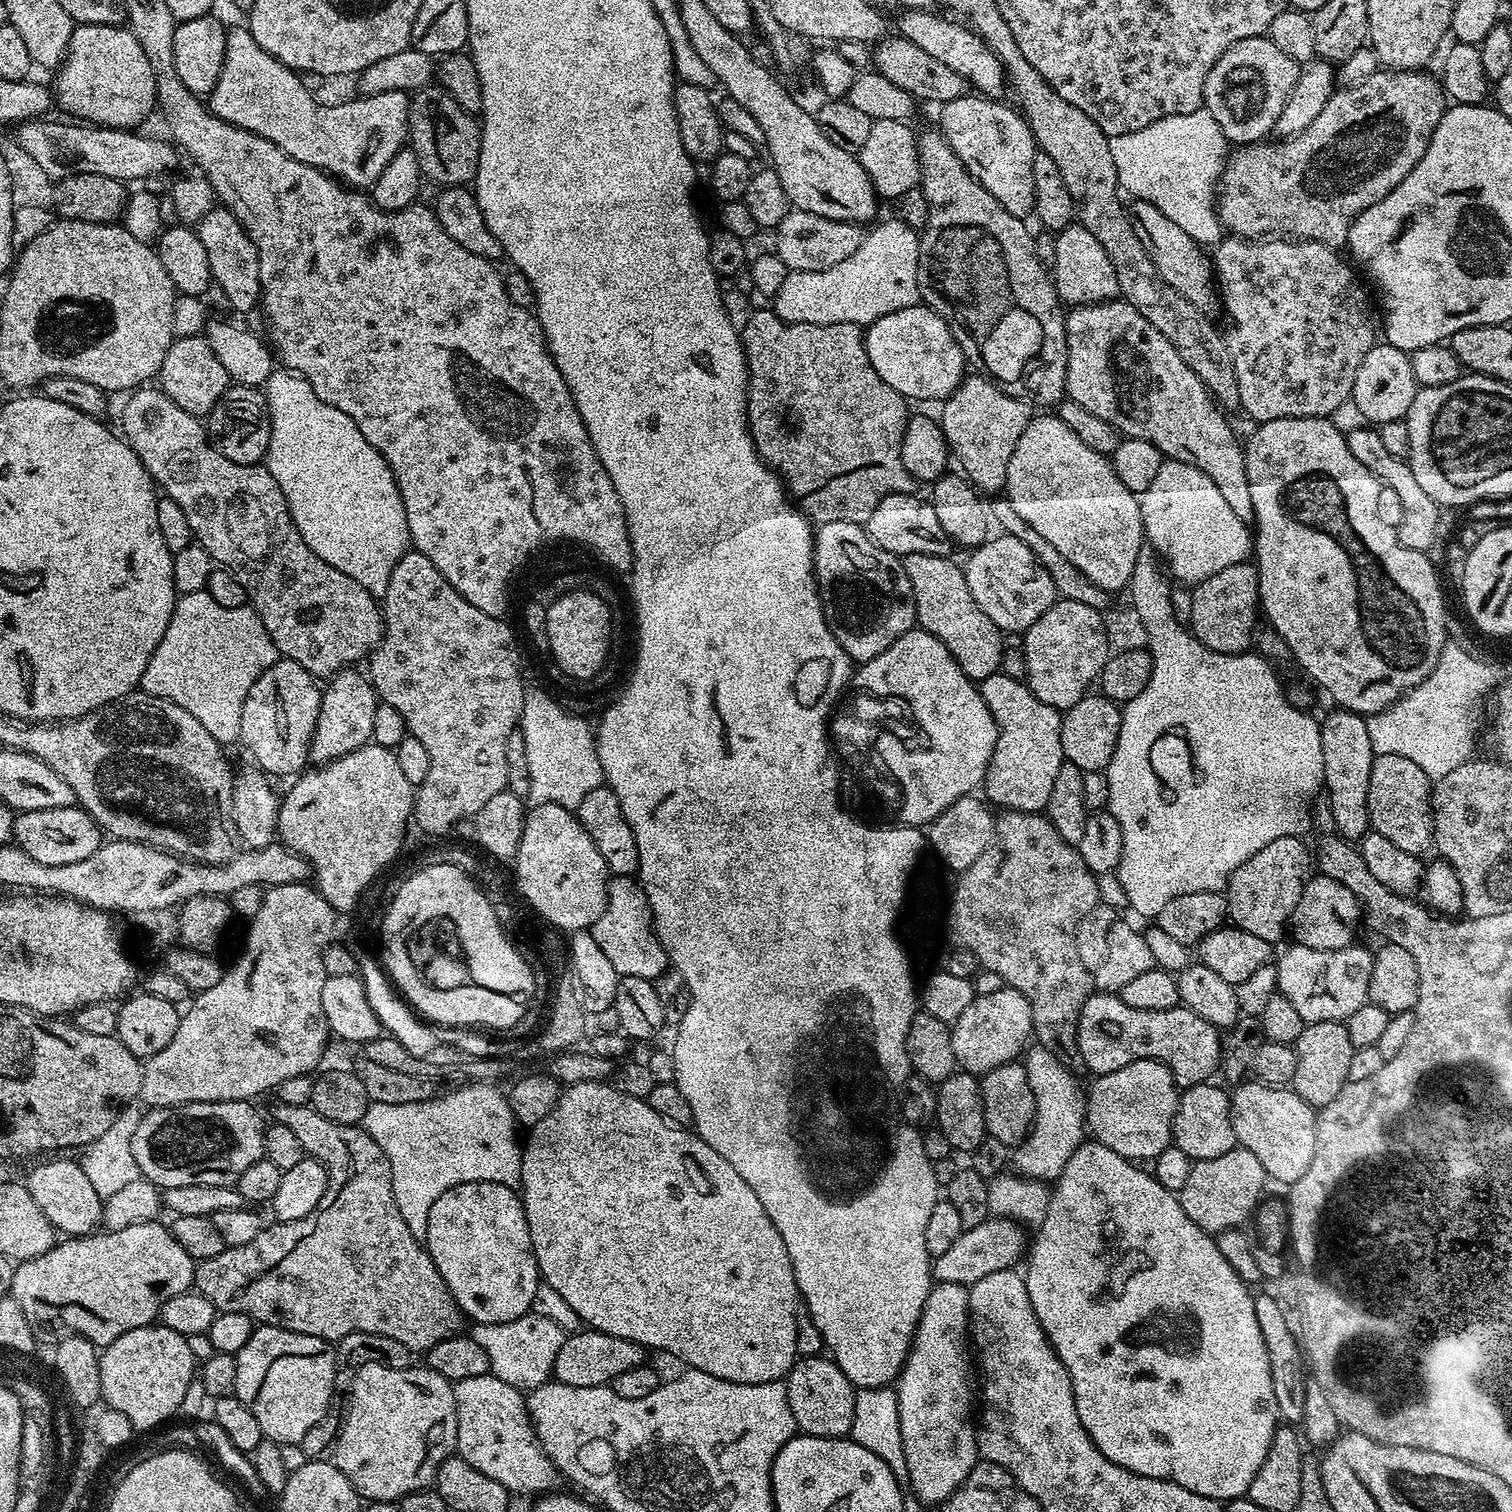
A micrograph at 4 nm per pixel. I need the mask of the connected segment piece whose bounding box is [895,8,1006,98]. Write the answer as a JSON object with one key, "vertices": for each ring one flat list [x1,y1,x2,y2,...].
{"vertices":[[928,8,901,11,897,15,900,17,896,20,895,31,910,42,922,46,922,50,926,50,926,54,933,58,938,58,938,62,943,62,945,66,950,66,958,74,962,74,962,78,966,78,979,95,989,98,1003,97,1003,92,1006,92,1006,77,998,54,994,54,994,50,990,50,990,46,986,46,986,42,982,42,979,34,973,32,967,23,957,22,947,15,939,16,932,11]]}

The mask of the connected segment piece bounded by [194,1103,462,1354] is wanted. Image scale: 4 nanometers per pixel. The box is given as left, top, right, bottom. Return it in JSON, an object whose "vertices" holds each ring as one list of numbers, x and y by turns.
{"vertices":[[277,1103,275,1107,271,1119,277,1124,290,1126,290,1130,294,1130,296,1137,302,1141,305,1153,326,1166,328,1171,326,1194,322,1194,322,1202,318,1202,318,1206,314,1210,310,1210,310,1214,306,1214,306,1218,298,1218,294,1222,269,1223,260,1231,258,1238,246,1242,246,1246,225,1248,224,1252,217,1254,215,1258,199,1261,196,1266,195,1291,201,1292,206,1298,210,1298,210,1302,216,1307,217,1313,246,1314,257,1325,269,1324,275,1328,285,1328,291,1332,322,1338,329,1342,338,1342,355,1332,382,1334,386,1338,394,1338,394,1342,402,1342,402,1346,412,1349,413,1353,424,1354,438,1342,457,1335,461,1331,461,1310,457,1306,455,1298,450,1294,442,1274,438,1274,438,1266,434,1266,427,1247,421,1241,416,1240,414,1234,410,1234,410,1226,406,1226,406,1218,402,1218,402,1214,398,1210,392,1189,390,1162,386,1158,382,1146,378,1146,378,1142,374,1142,372,1135,364,1131,363,1127,330,1122,330,1118,322,1118,322,1114,315,1112,308,1104,290,1106,289,1104]]}

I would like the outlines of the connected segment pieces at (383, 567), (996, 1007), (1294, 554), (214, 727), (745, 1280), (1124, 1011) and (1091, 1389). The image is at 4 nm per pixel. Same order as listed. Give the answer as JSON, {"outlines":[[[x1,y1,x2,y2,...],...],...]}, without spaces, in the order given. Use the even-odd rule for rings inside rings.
{"outlines":[[[283,366,277,367,272,377,262,385,262,391,270,414,266,467,286,498,294,526,298,526,298,534,302,534,302,542,306,542,322,562,330,562,334,570,342,570,342,574,354,578,354,582,369,594,383,598,390,586,394,566,398,566,401,558,410,551,406,510,390,466,382,454,362,438,362,430,354,426,349,416,322,402,322,398,314,394,314,386,295,372]],[[1006,986,1002,990,994,990,994,994,977,996,975,1000,972,1000,970,1006,966,1006,966,1010,962,1010,962,1014,956,1019,955,1024,951,1025,951,1029,954,1058,957,1065,963,1071,973,1074,989,1072,1003,1064,1013,1063,1025,1051,1026,1045,1029,1043,1027,1040,1030,1040,1033,1035,1030,1002,1026,1002,1023,994,1013,988]],[[1319,416,1318,418,1278,418,1277,420,1265,420,1256,429,1256,433,1250,437,1244,444,1244,461,1246,462,1246,478,1250,478,1250,498,1254,502,1254,563,1260,572,1260,607,1262,609,1263,619,1269,620,1271,631,1277,632,1286,642,1286,646,1290,646,1292,651,1292,660,1300,663,1300,668,1317,684,1320,688,1325,688,1330,695,1337,701,1335,702,1341,708,1347,708,1350,712,1359,712,1361,714,1375,714,1384,711,1385,708,1391,706,1395,700,1399,700,1404,693,1409,692,1411,688,1417,688,1426,677,1434,670,1434,666,1440,660,1440,655,1444,649,1448,636,1448,624,1444,621,1444,588,1440,585,1440,576,1436,573,1436,568,1432,565,1431,555,1428,552,1419,552,1418,550,1410,550,1406,546,1402,546,1402,542,1398,538,1398,528,1400,526,1400,502,1398,494,1394,494,1394,490,1390,490,1379,480,1374,474,1370,474,1370,470,1366,470,1366,466,1362,466,1362,462,1358,462,1358,458,1354,458,1354,454,1350,454,1350,446,1346,446,1346,435,1343,431,1332,425,1331,419]],[[205,588,177,597,166,634,151,655,139,685,141,691,154,697,166,698,175,705,182,706,184,710,189,710,216,741,222,746,229,746,232,742,237,743,240,738,242,705,246,694,261,674,279,658,274,640,267,633,255,608,248,604,240,607,220,606]],[[608,1082,565,1087,554,1110,550,1110,550,1114,535,1124,527,1135,522,1144,522,1199,534,1258,540,1267,543,1283,559,1292,589,1329,614,1334,614,1338,638,1342,645,1350,657,1348,660,1352,669,1352,677,1356,684,1366,714,1374,714,1378,722,1378,726,1382,761,1384,787,1377,798,1359,798,1293,790,1254,786,1254,786,1242,782,1242,782,1234,778,1234,774,1222,770,1222,770,1214,766,1214,754,1190,746,1186,738,1170,734,1170,734,1166,730,1166,730,1162,726,1162,718,1150,706,1146,704,1139,696,1135,695,1131,678,1124,669,1124,666,1118,662,1118,662,1114,658,1114,658,1110,649,1106,647,1100,622,1094,622,1090]],[[1093,991,1086,998,1078,1018,1078,1046,1087,1071,1105,1076,1135,1060,1157,1060,1172,1071,1181,1089,1213,1079,1212,1071,1222,1064,1222,1032,1189,1008,1138,1010,1126,1006,1119,995]],[[1095,1142,1080,1144,1078,1150,1074,1150,1074,1154,1070,1154,1070,1162,1066,1162,1062,1174,1054,1182,1054,1187,1051,1189,1046,1218,1035,1229,1036,1240,1034,1236,1030,1244,1030,1251,1026,1256,1028,1272,1025,1271,1023,1273,1024,1281,1027,1284,1027,1290,1031,1296,1035,1313,1038,1314,1040,1325,1044,1333,1048,1335,1048,1341,1051,1342,1052,1349,1056,1351,1060,1361,1064,1363,1066,1370,1070,1374,1070,1382,1074,1390,1074,1402,1078,1406,1078,1418,1082,1418,1082,1426,1090,1434,1090,1438,1098,1446,1098,1450,1102,1450,1102,1454,1106,1454,1106,1458,1110,1458,1110,1462,1114,1462,1134,1474,1142,1474,1146,1478,1162,1478,1163,1480,1174,1482,1178,1486,1188,1486,1190,1490,1194,1490,1206,1498,1214,1498,1221,1502,1239,1500,1247,1493,1250,1482,1254,1482,1254,1474,1258,1474,1258,1470,1270,1450,1270,1442,1274,1438,1278,1427,1278,1413,1276,1410,1272,1371,1270,1370,1270,1358,1268,1357,1266,1342,1256,1317,1256,1296,1253,1289,1245,1284,1241,1276,1236,1273,1234,1266,1230,1266,1230,1262,1222,1254,1222,1250,1218,1250,1215,1239,1209,1233,1202,1231,1194,1222,1190,1222,1190,1218,1186,1218,1186,1210,1182,1210,1179,1199,1173,1193,1167,1192,1158,1183,1151,1171,1143,1172,1140,1168,1143,1167,1137,1166,1133,1161,1127,1160,1125,1156,1110,1150,1104,1144]]]}

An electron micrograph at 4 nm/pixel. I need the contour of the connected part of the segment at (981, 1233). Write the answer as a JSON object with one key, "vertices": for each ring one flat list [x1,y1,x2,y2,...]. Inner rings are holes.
{"vertices":[[987,1218,980,1225,965,1228,950,1250,931,1261,933,1277,942,1284,971,1286,994,1270,1016,1268,1025,1259,1029,1237,1024,1237,1025,1225,1007,1218]]}

